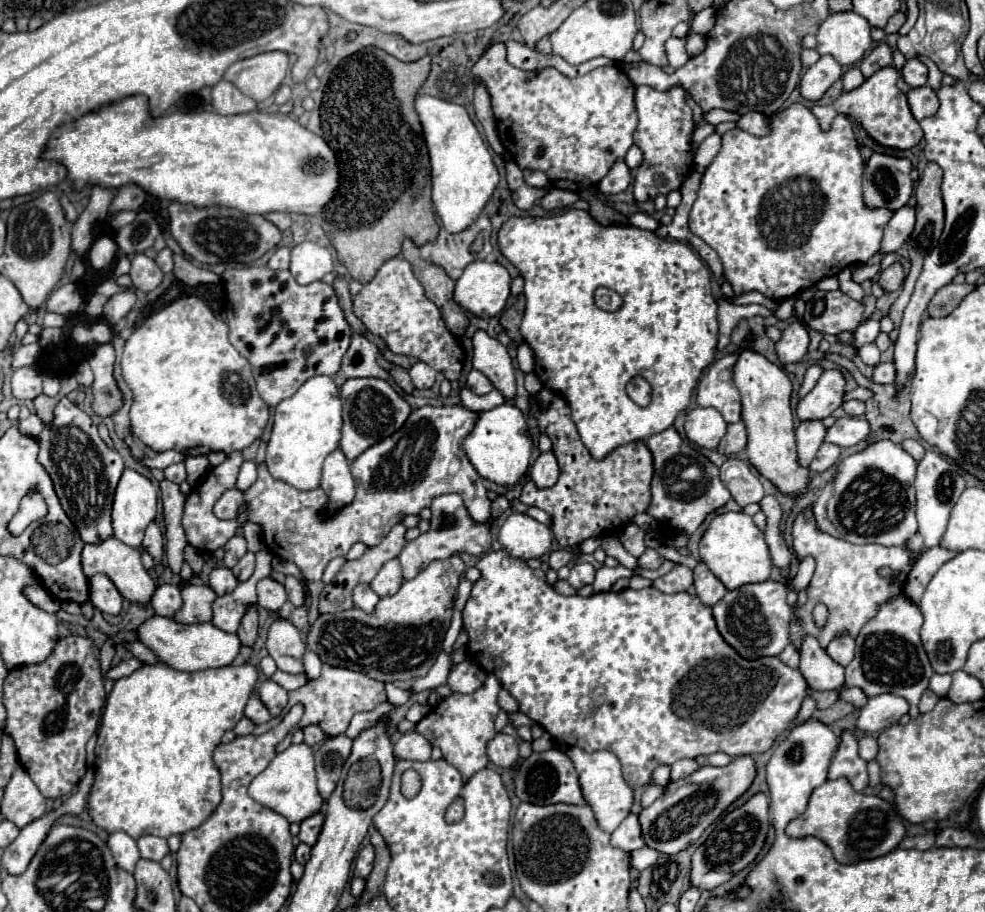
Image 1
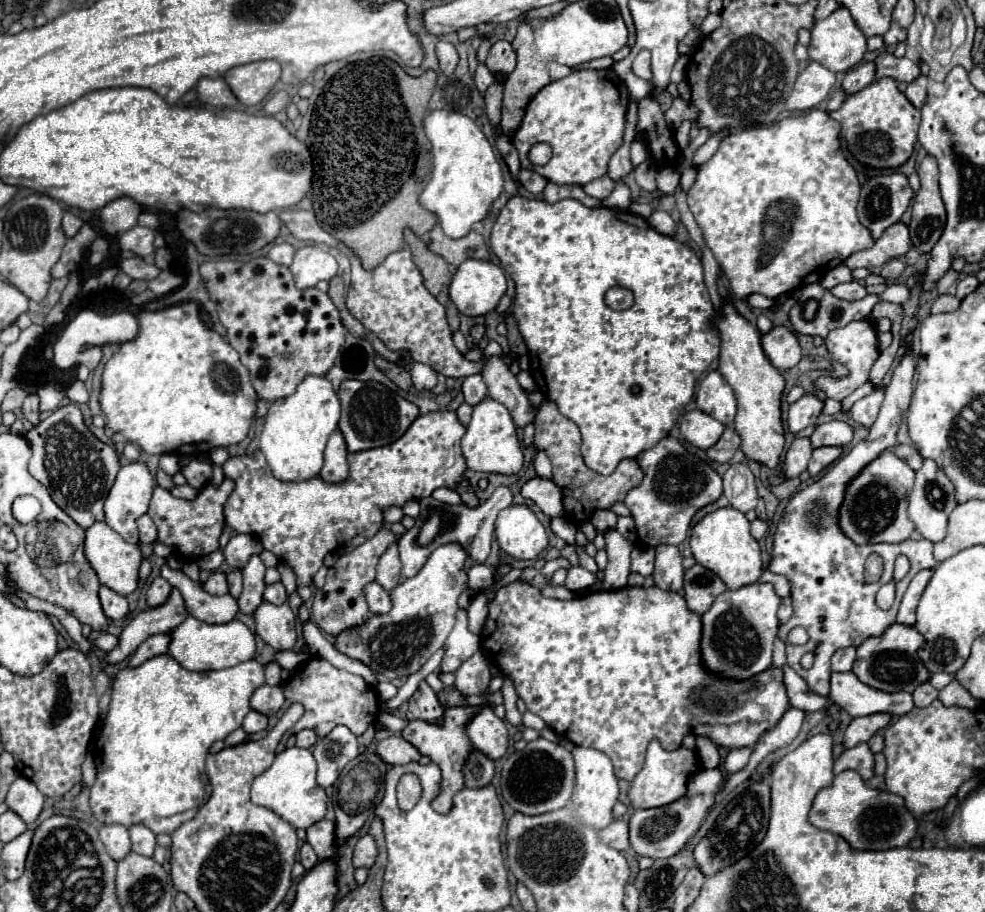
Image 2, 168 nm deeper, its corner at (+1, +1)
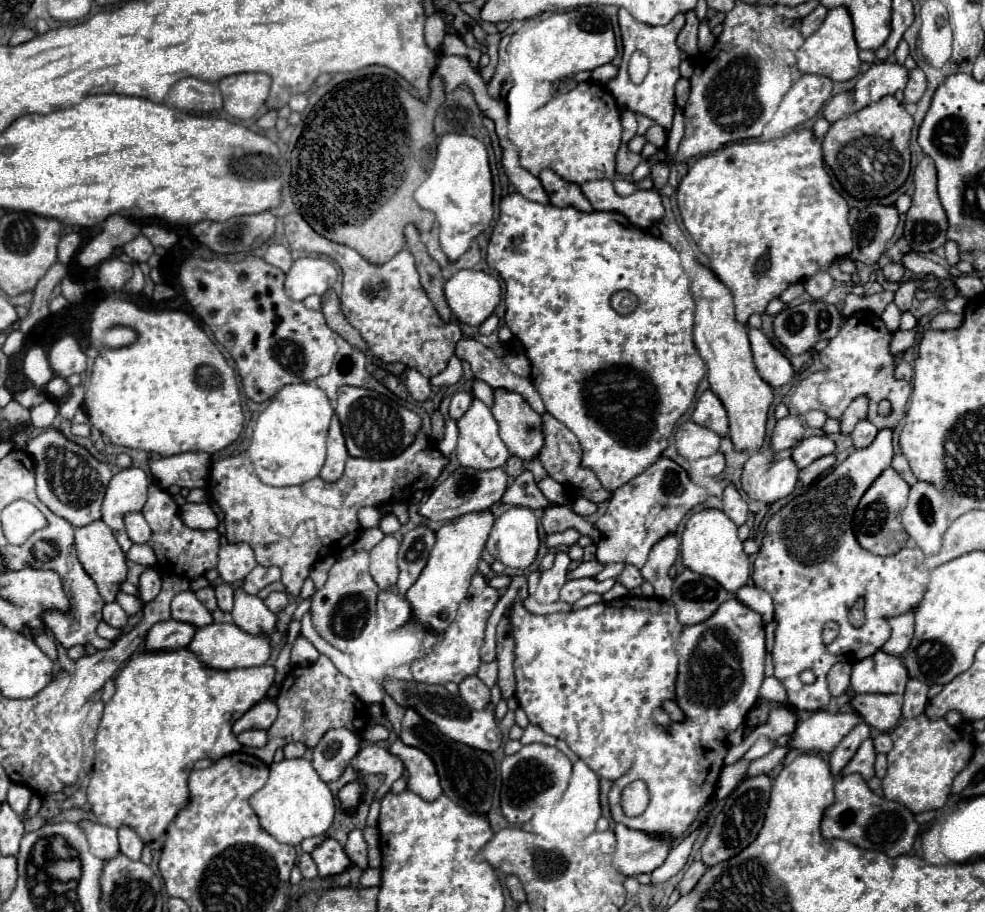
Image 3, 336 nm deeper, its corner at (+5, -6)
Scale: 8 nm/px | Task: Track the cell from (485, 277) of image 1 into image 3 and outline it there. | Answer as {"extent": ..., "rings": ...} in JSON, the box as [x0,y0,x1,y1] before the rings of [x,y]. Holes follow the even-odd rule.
{"extent":[444,270,500,326],"rings":[[[458,270],[444,286],[444,296],[460,324],[480,326],[500,302],[500,284],[482,270]]]}

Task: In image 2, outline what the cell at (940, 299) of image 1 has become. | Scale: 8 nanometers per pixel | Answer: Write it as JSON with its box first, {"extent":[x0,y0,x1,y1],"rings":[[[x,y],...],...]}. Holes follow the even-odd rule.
{"extent":[932,295,960,313],"rings":[[[938,295],[936,301],[932,303],[932,313],[950,313],[950,311],[956,311],[960,305],[960,299],[956,299],[954,295]]]}

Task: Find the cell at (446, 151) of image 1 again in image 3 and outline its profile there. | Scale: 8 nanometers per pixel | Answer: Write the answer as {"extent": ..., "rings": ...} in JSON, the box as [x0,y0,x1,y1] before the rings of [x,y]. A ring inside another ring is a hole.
{"extent":[414,134,492,260],"rings":[[[468,134],[442,136],[434,168],[414,196],[424,210],[436,214],[444,254],[450,260],[458,260],[470,248],[470,242],[492,222],[492,174],[486,146]]]}

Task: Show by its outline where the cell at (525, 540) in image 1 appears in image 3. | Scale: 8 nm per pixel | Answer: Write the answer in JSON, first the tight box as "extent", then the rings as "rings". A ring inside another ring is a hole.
{"extent":[486,506,538,570],"rings":[[[512,506],[496,518],[486,550],[504,566],[524,570],[538,554],[538,522],[532,510]]]}

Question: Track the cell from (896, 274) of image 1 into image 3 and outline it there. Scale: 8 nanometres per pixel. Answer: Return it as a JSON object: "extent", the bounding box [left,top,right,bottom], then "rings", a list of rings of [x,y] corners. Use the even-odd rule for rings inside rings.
{"extent":[882,262,906,282],"rings":[[[890,262],[890,264],[886,264],[886,266],[882,268],[884,278],[890,280],[890,282],[900,282],[902,276],[904,276],[904,270],[906,270],[906,268],[904,268],[902,264],[896,264],[896,262]]]}

